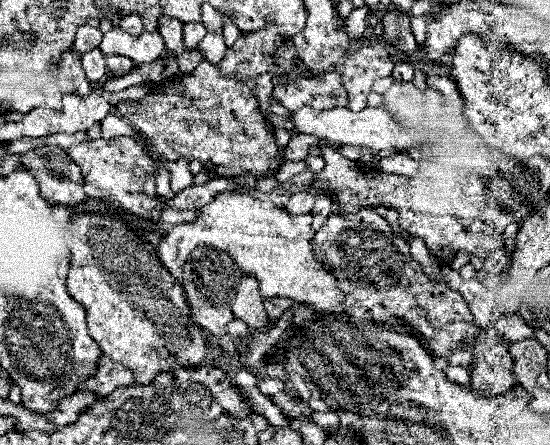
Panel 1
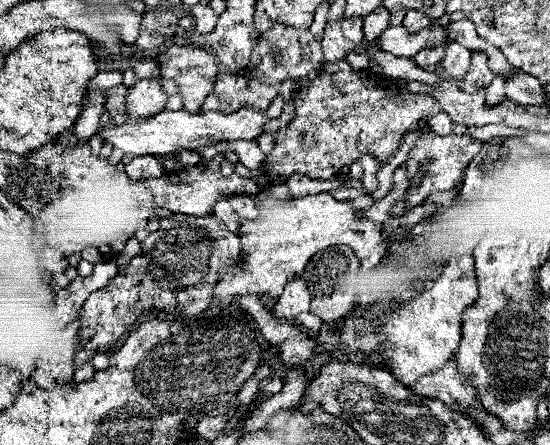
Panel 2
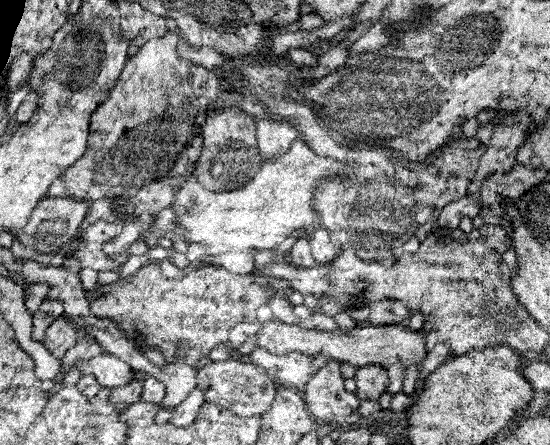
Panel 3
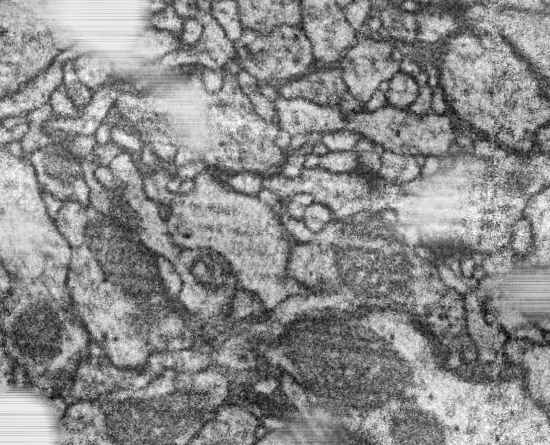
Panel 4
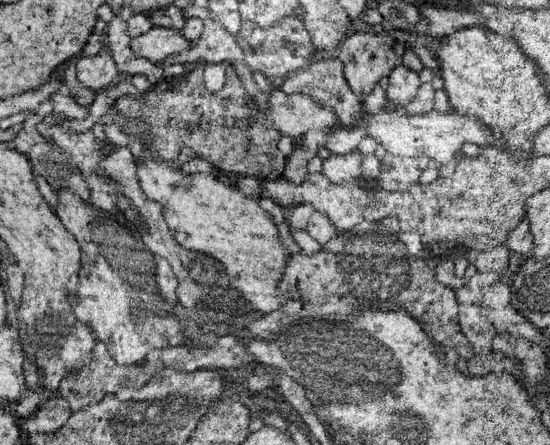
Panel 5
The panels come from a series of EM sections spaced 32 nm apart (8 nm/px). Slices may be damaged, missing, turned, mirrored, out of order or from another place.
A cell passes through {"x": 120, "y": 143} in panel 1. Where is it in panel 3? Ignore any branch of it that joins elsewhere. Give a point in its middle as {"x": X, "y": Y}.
{"x": 88, "y": 251}

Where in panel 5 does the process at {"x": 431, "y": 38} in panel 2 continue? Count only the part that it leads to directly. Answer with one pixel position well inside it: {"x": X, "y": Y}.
{"x": 158, "y": 45}

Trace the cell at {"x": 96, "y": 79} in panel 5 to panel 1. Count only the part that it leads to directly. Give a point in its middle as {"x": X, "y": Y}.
{"x": 93, "y": 67}

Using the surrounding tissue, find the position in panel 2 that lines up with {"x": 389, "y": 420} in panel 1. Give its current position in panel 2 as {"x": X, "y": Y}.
{"x": 149, "y": 423}

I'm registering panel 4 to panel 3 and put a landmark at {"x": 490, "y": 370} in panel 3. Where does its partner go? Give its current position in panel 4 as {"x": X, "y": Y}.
{"x": 513, "y": 128}

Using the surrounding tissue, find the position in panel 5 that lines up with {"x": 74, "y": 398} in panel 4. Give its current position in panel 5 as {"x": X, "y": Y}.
{"x": 80, "y": 401}

